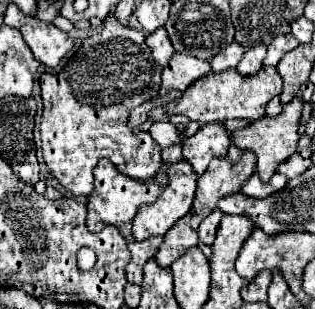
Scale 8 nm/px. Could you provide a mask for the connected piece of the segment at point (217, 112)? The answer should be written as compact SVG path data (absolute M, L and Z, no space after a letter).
M261 67L261 71L253 75L241 75L237 69L225 69L221 73L209 73L201 79L197 79L189 89L183 91L183 95L177 101L169 101L167 105L155 107L149 113L149 121L167 121L165 107L169 115L185 115L187 119L199 121L199 123L213 123L213 121L227 121L227 119L259 119L265 115L267 103L281 93L281 77L275 67Z

